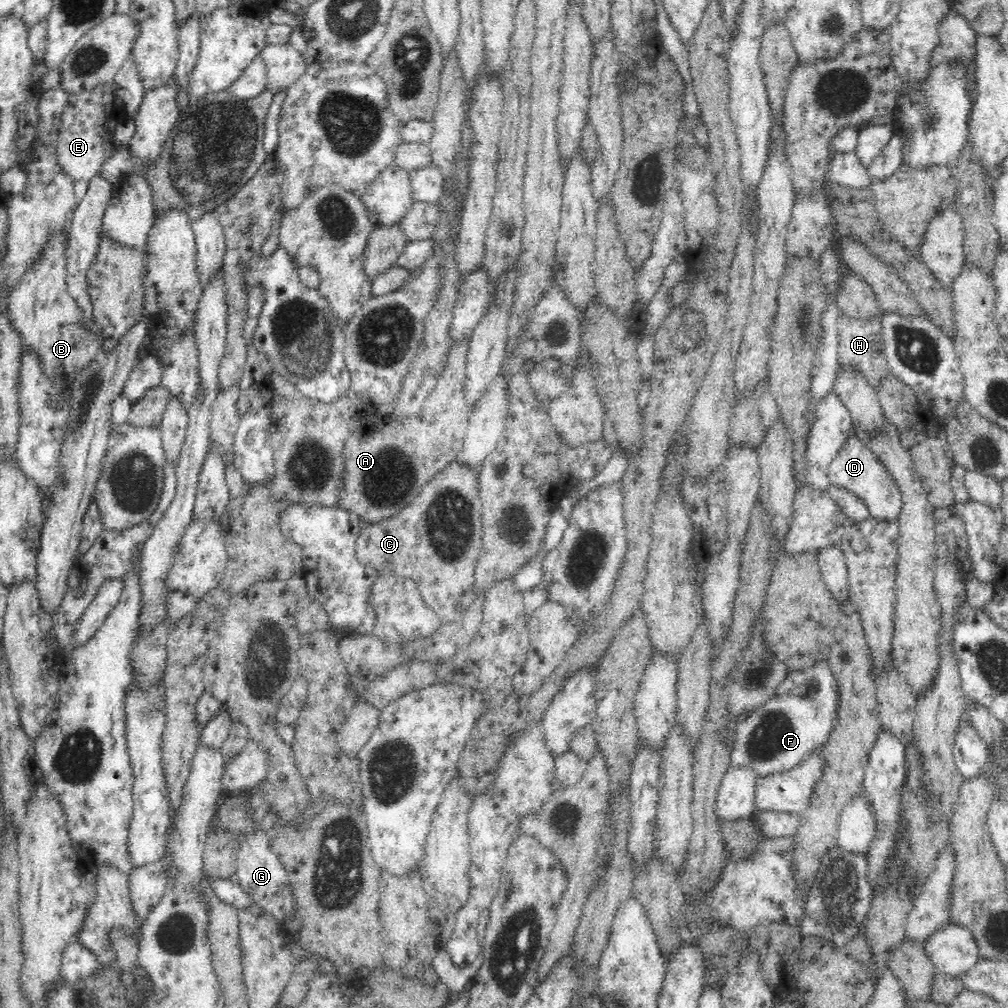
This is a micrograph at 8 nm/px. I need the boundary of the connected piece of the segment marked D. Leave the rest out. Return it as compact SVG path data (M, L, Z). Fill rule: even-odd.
M850 435L840 452L830 463L828 476L831 484L845 488L864 501L872 517L882 520L898 519L903 505L901 492L892 475L880 459L854 435Z

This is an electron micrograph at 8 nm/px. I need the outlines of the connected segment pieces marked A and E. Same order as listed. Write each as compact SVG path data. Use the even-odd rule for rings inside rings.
M468 337L451 348L448 366L440 374L436 390L428 396L424 410L420 416L406 420L404 426L402 420L384 420L373 423L376 426L368 426L367 422L372 416L384 415L378 414L379 406L372 404L370 398L362 398L356 392L360 430L345 440L345 475L344 486L339 490L340 508L349 510L358 518L364 518L367 523L378 523L394 517L418 496L422 486L426 486L436 476L436 472L442 472L446 464L458 456L458 448L462 448L462 438L466 436L466 420L470 412L464 394L468 349Z
M106 82L94 90L70 93L68 106L62 112L62 122L58 128L58 140L55 144L58 165L64 173L75 181L90 181L96 177L105 161L114 154L115 130L119 124L118 116L123 108L117 101L114 85Z

